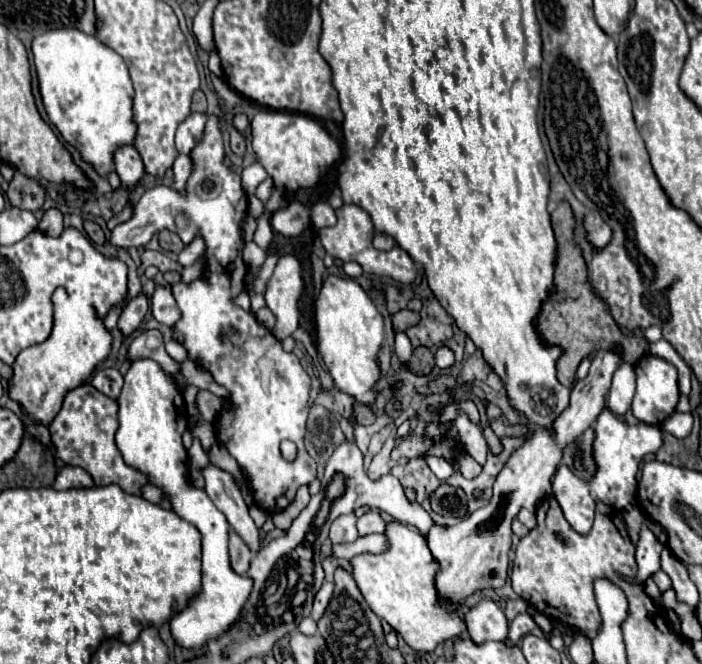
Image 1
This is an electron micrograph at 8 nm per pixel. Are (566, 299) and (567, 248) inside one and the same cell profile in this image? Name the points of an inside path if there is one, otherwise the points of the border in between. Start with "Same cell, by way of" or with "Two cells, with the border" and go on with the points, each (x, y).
Same cell, by way of (571, 274)

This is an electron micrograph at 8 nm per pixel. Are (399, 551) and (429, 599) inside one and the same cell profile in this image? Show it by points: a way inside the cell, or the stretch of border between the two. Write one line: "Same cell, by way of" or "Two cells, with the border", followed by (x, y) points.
Same cell, by way of (406, 579)

